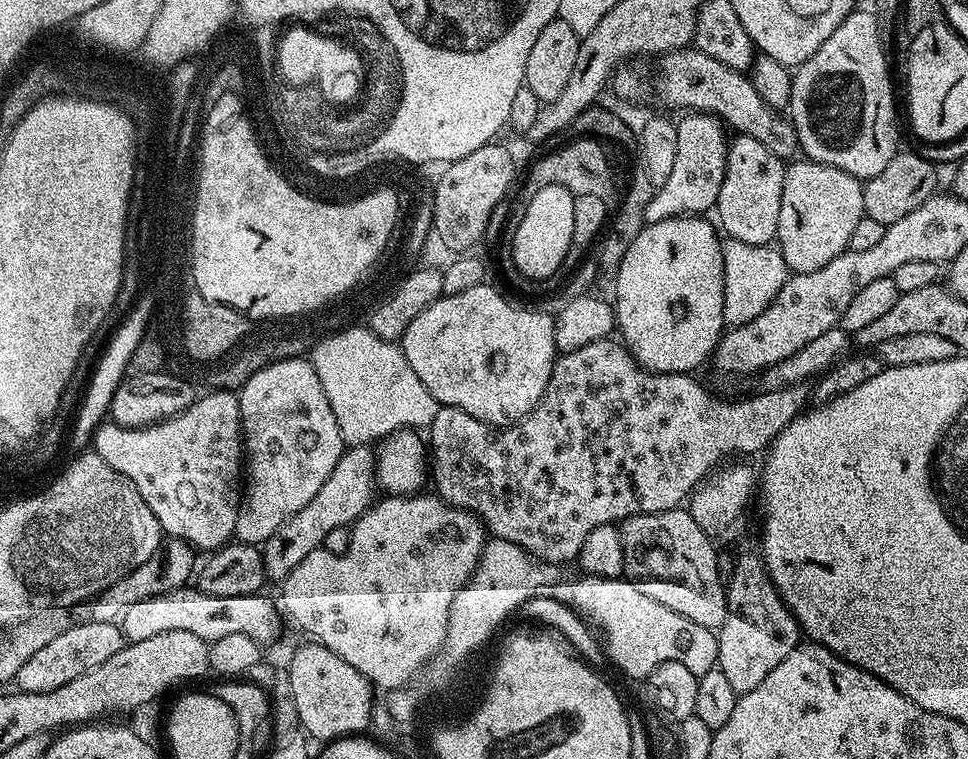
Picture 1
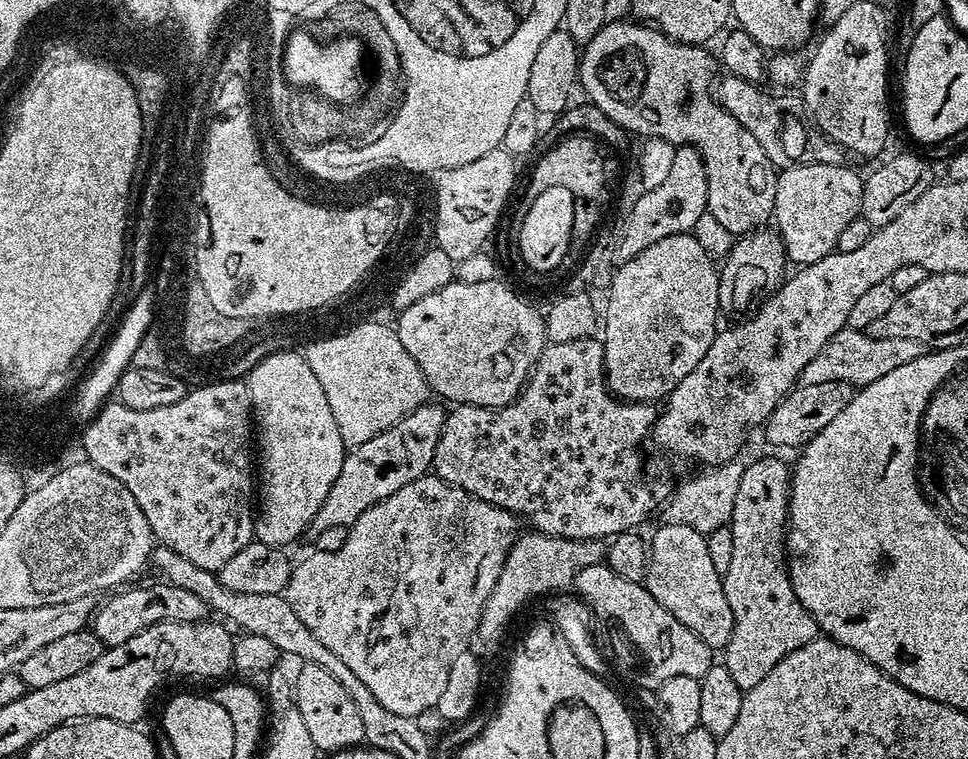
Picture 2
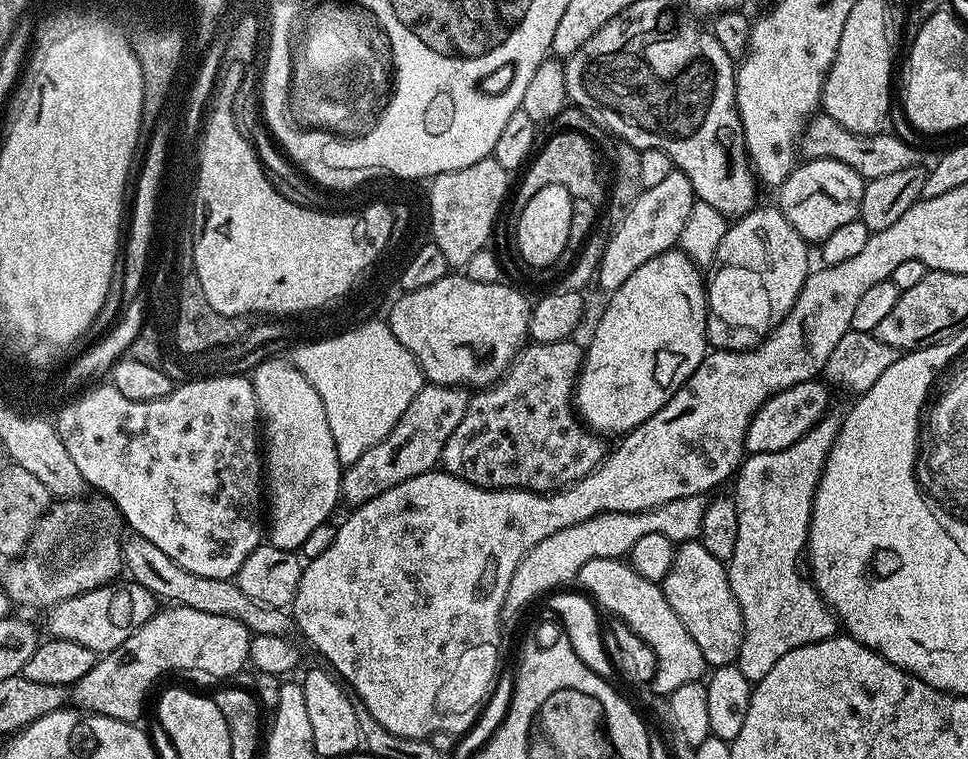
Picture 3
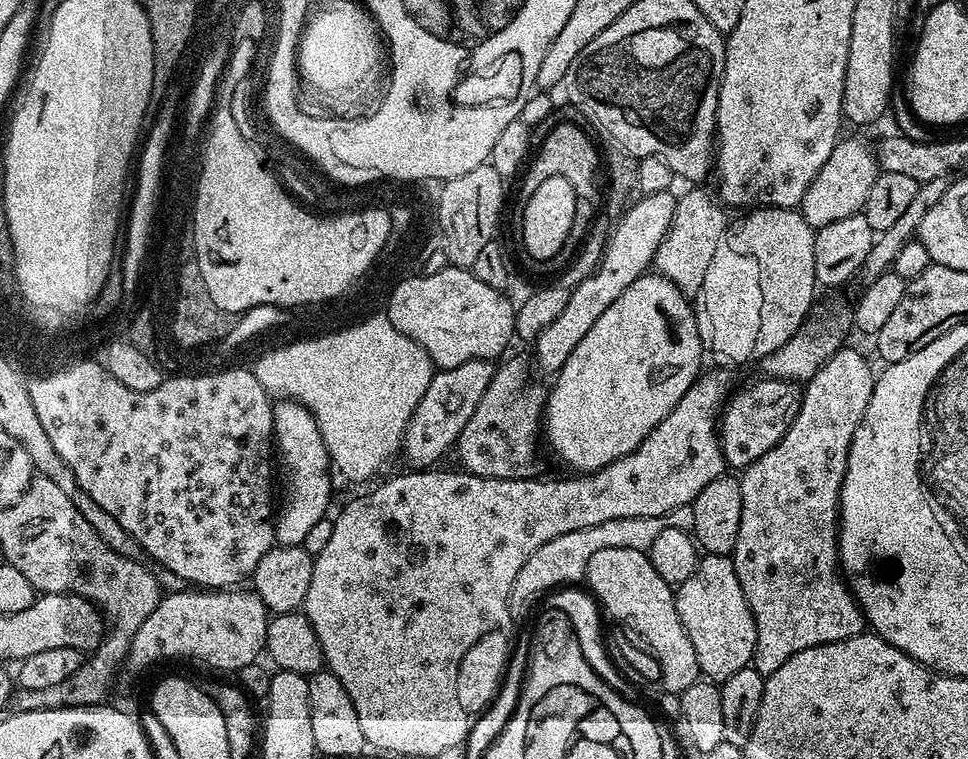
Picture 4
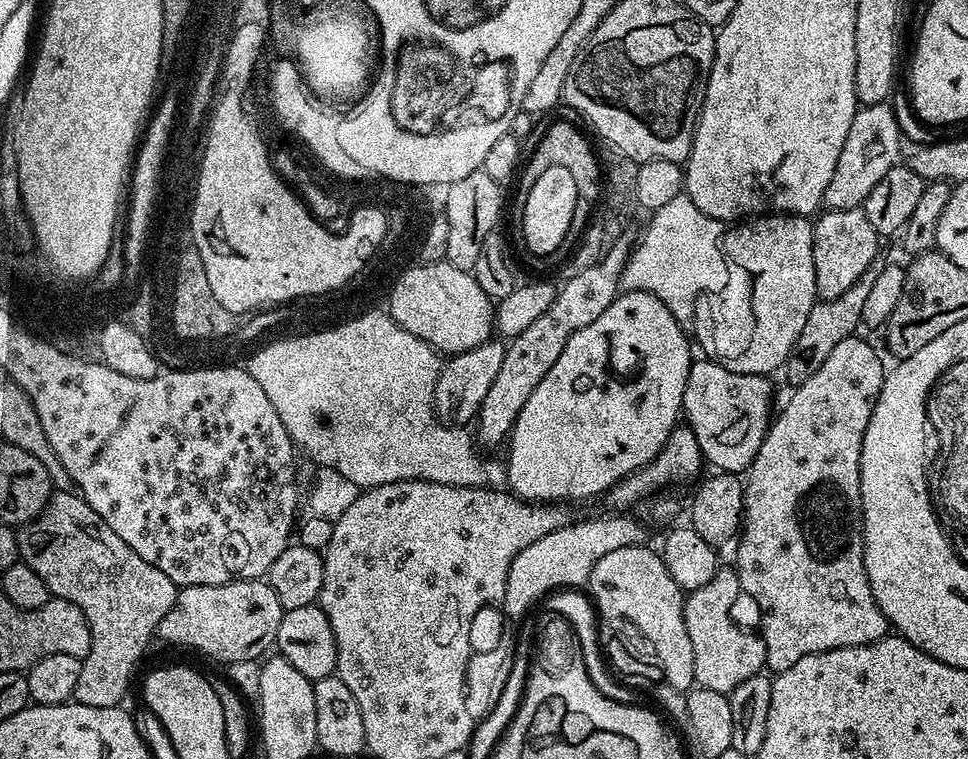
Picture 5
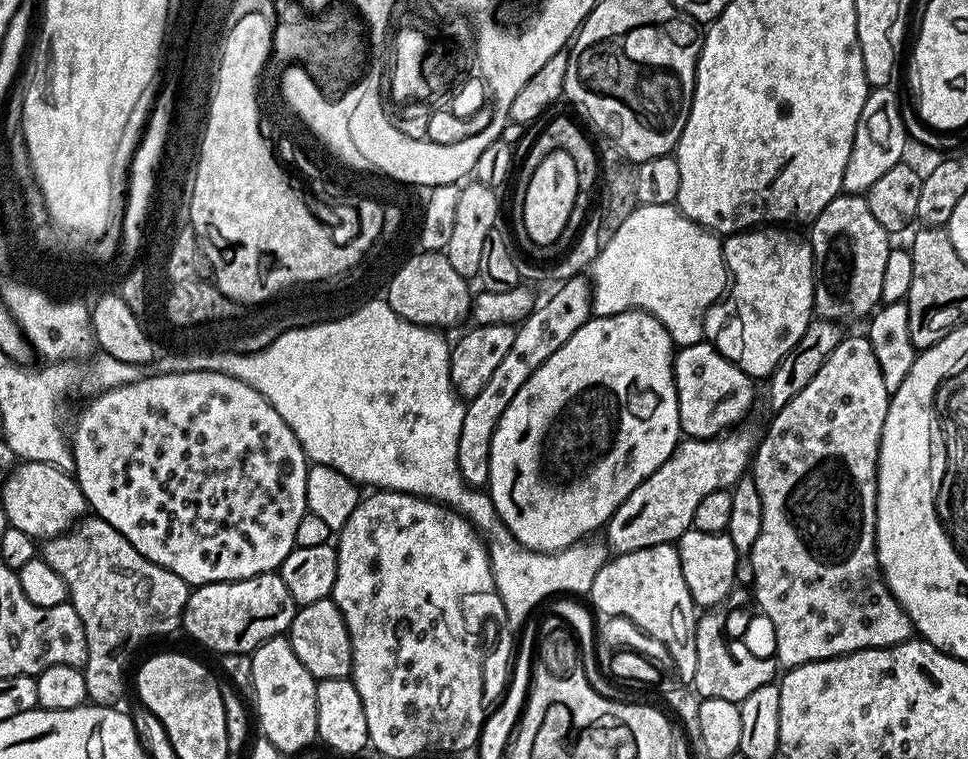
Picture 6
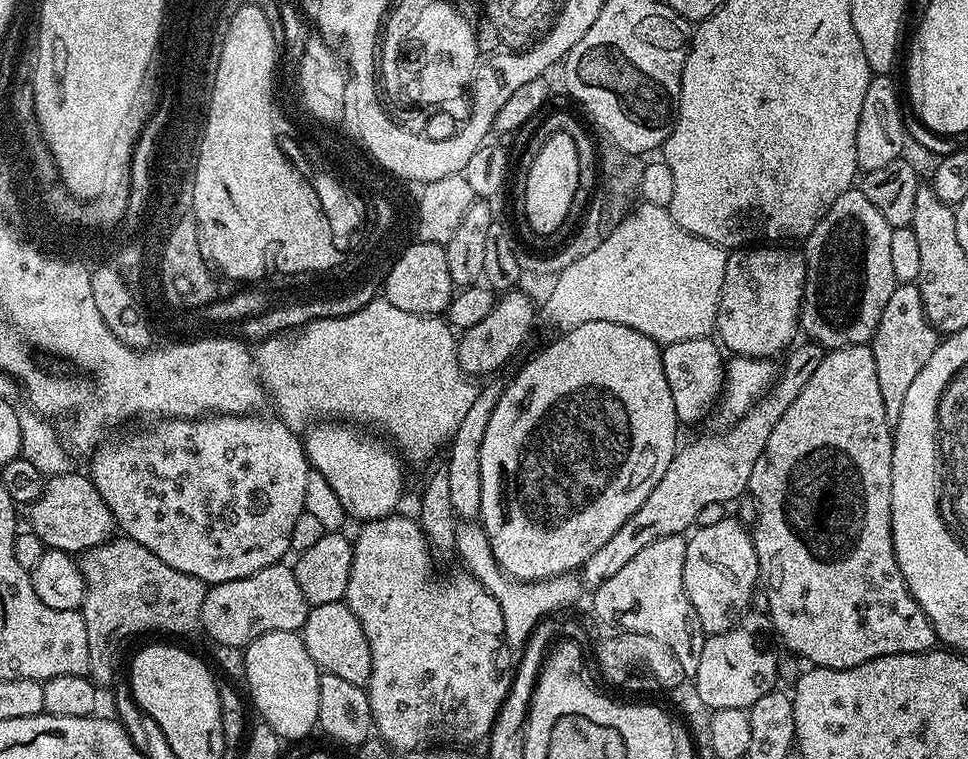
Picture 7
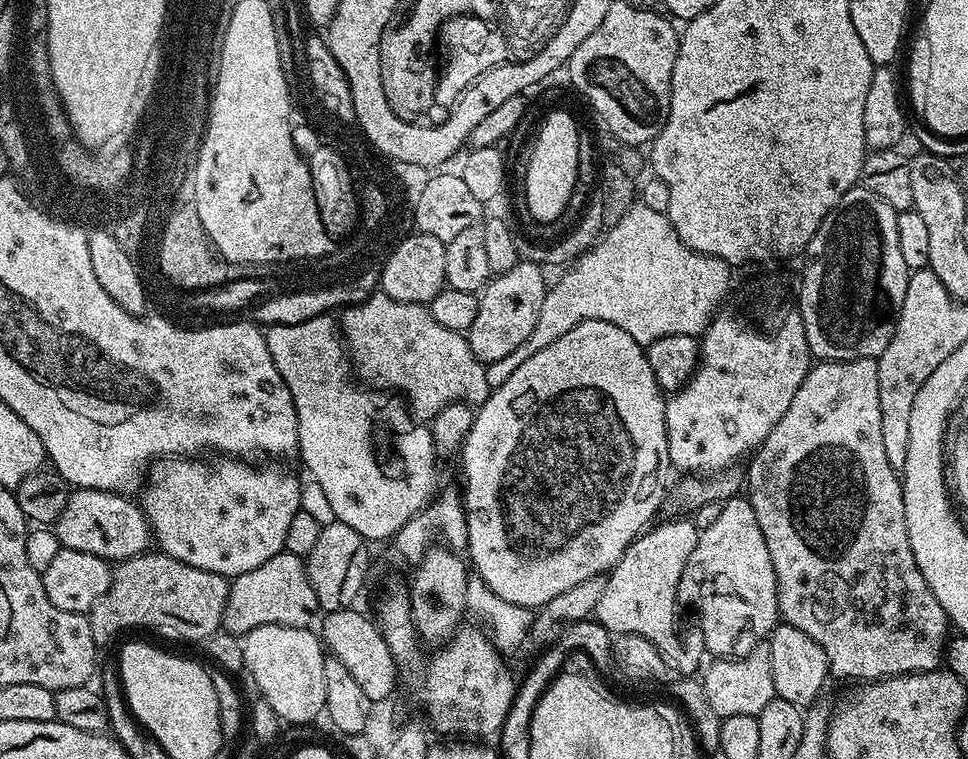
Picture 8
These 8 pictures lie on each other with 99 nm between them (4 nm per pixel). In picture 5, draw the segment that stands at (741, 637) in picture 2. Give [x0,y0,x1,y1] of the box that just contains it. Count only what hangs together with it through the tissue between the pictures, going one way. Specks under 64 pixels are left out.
[734,334,890,674]

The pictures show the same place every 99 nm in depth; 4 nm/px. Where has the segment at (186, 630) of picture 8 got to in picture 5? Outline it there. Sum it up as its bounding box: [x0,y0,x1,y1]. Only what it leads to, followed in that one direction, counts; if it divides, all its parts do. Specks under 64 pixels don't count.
[17,491,178,708]

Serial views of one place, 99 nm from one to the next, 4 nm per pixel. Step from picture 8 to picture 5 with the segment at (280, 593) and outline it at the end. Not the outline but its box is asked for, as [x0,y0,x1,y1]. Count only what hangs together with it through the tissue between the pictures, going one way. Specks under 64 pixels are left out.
[158,578,284,666]

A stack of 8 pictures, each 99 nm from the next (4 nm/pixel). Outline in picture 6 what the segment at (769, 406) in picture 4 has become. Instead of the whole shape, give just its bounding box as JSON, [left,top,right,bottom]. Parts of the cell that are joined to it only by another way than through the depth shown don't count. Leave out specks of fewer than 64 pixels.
[672,342,756,440]

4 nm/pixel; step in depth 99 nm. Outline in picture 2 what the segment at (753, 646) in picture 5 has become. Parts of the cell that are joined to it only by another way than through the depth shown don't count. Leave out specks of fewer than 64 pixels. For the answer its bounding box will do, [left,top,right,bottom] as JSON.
[643,522,734,650]

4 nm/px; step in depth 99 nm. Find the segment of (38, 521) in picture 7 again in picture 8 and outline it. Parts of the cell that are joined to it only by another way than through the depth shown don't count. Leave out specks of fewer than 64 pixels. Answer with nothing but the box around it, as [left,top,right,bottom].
[54,488,154,562]

